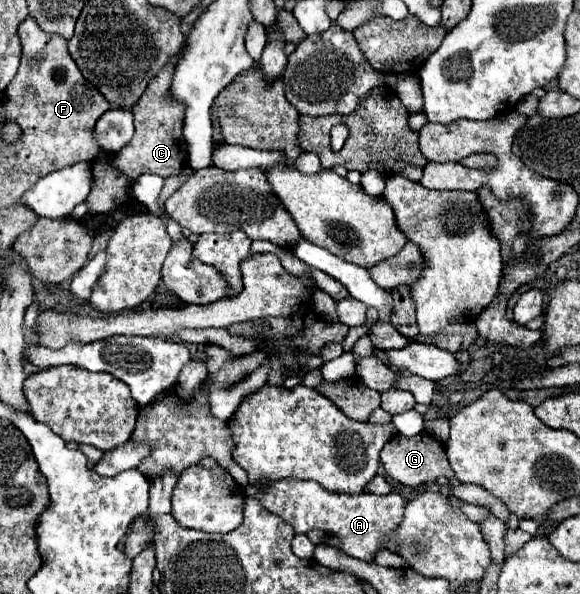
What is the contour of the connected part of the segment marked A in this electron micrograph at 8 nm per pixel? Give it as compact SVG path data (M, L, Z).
M294 478L278 480L264 490L256 486L246 486L244 498L256 498L268 512L280 516L286 524L290 524L296 534L307 534L310 528L320 528L326 534L336 536L340 540L340 550L346 556L364 562L374 562L376 554L386 548L386 542L392 536L392 532L396 532L406 506L404 498L394 492L386 496L376 496L368 492L360 492L358 496L332 494L316 482Z

